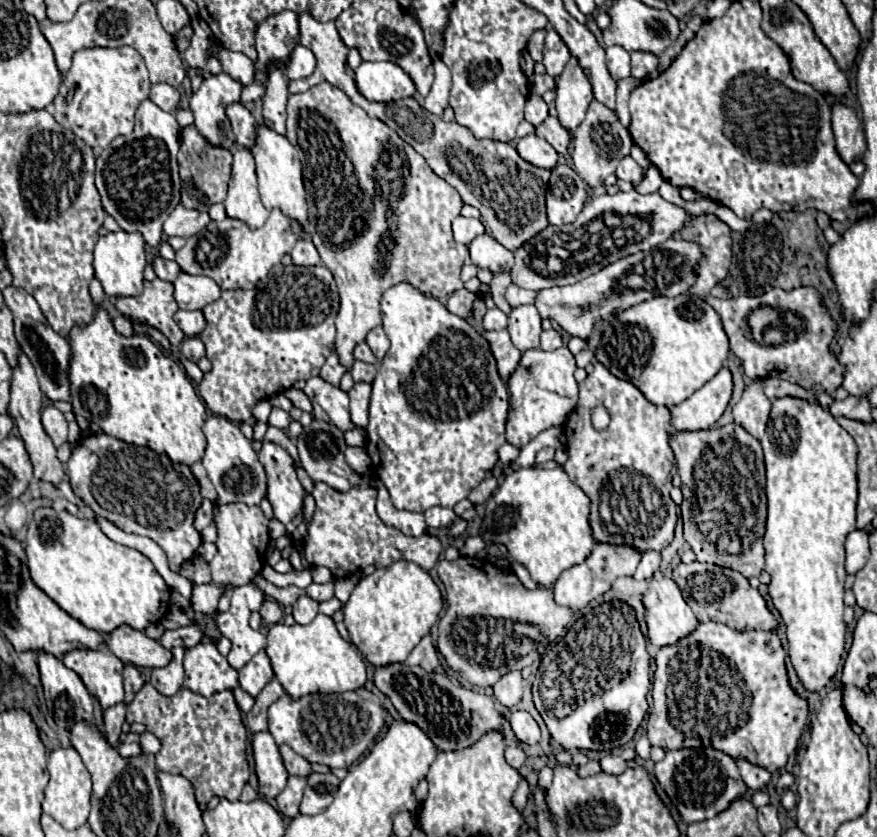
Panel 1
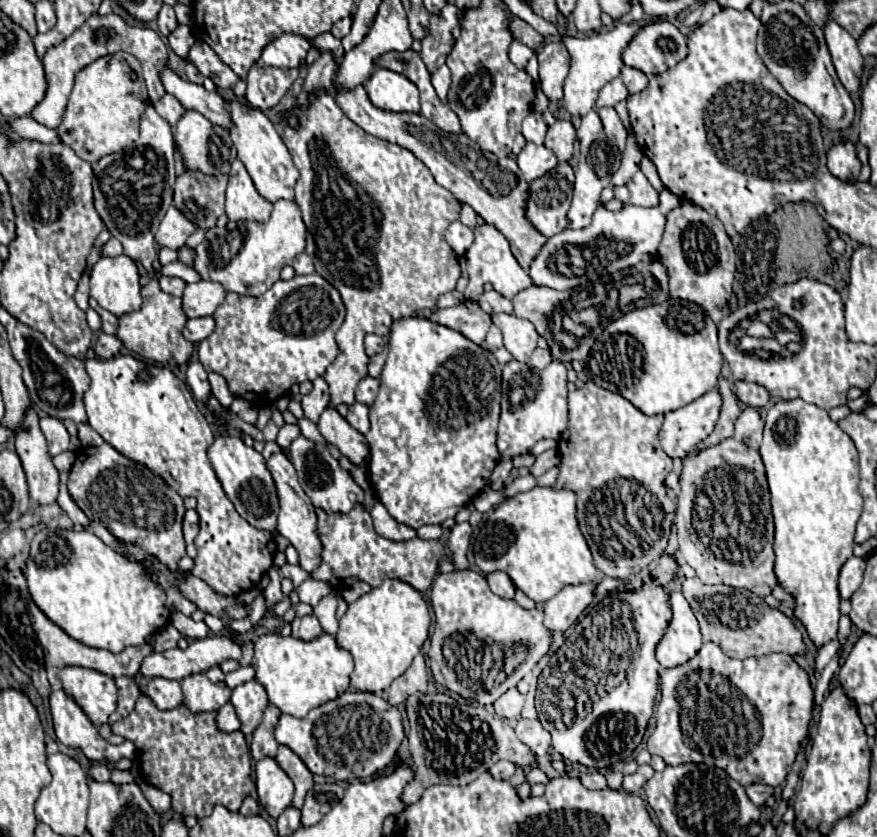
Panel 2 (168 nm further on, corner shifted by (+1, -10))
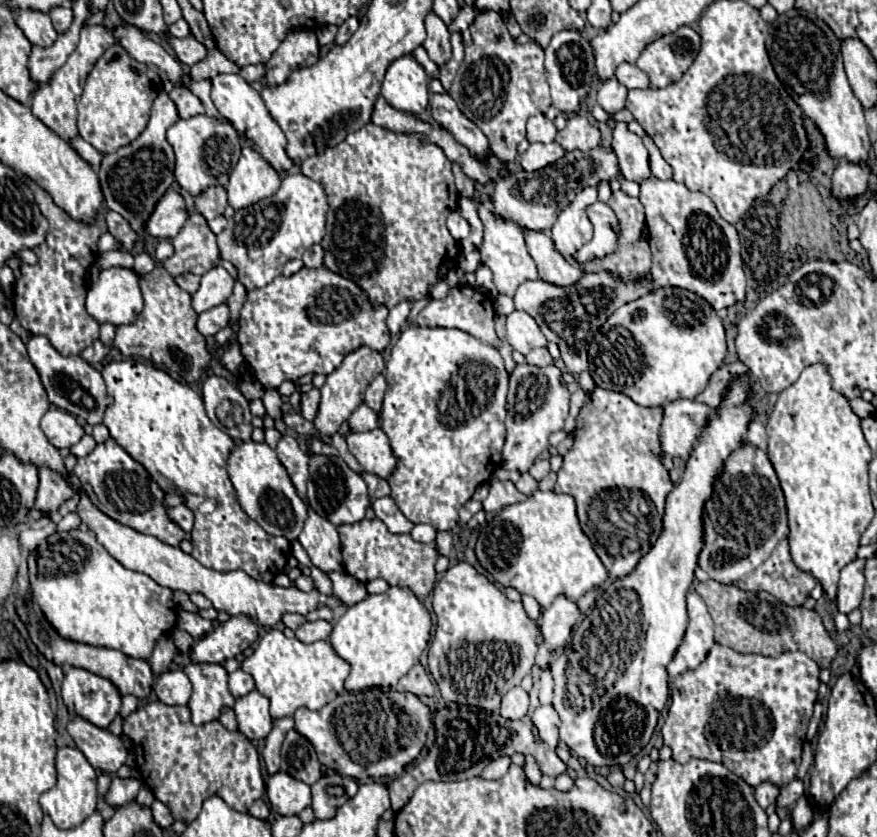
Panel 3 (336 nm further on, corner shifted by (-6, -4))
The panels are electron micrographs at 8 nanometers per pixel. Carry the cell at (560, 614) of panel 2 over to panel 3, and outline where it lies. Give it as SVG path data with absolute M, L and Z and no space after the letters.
M563 594L557 596L555 602L543 610L543 614L539 618L539 626L541 626L545 642L551 646L551 650L557 650L559 646L563 646L569 640L571 628L579 620L579 616L581 616L581 610L579 610L577 602L569 600Z

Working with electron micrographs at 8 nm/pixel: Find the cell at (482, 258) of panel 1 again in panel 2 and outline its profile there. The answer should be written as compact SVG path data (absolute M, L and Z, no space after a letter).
M486 222L474 228L474 244L466 252L466 260L468 260L470 284L464 290L464 298L468 298L468 300L478 300L484 284L492 284L494 290L500 292L504 298L514 298L520 290L524 290L532 284L528 272L518 264L518 260L510 252L510 244L504 238L504 234Z

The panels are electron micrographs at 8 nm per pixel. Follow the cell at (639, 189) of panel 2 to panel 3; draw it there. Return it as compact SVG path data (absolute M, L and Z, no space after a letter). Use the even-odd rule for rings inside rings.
M649 176L641 182L639 200L645 206L649 246L653 252L651 276L657 286L677 286L695 292L715 310L745 302L745 272L739 254L739 234L727 220L721 218L715 204L705 194L691 192L685 184L675 180L663 182ZM707 226L709 236L705 236Z

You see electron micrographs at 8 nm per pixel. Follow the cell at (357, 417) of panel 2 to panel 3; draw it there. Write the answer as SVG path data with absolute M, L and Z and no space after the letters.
M365 402L351 414L349 418L349 426L355 432L367 432L367 430L375 430L379 426L377 422L377 412L373 412Z

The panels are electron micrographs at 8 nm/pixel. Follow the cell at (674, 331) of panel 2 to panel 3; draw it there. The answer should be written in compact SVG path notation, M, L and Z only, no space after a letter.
M657 288L621 306L607 318L589 346L589 372L597 386L623 392L639 406L665 406L677 398L697 398L727 354L725 330L717 312L701 296L683 288Z

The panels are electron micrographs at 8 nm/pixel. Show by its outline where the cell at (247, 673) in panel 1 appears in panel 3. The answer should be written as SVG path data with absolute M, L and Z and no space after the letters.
M257 690L235 700L235 716L239 722L239 730L249 740L263 740L271 732L271 714L269 714L269 698Z

